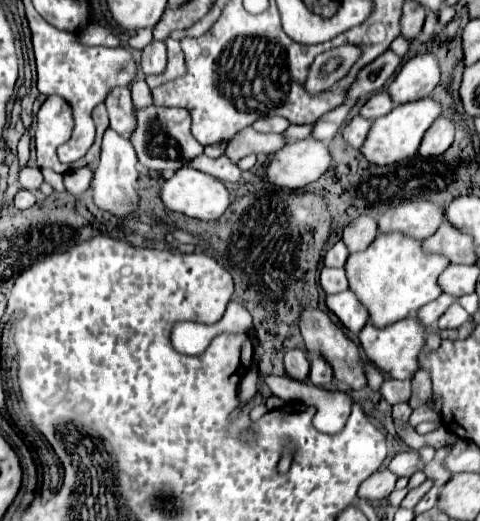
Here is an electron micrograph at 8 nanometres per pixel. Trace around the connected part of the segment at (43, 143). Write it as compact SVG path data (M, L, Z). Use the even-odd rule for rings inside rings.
M49 96L41 110L37 112L37 130L35 130L35 144L37 144L37 164L39 168L51 168L55 172L69 172L73 168L87 166L87 160L79 160L75 164L61 164L55 150L63 142L69 140L73 130L73 116L71 106L61 96Z

